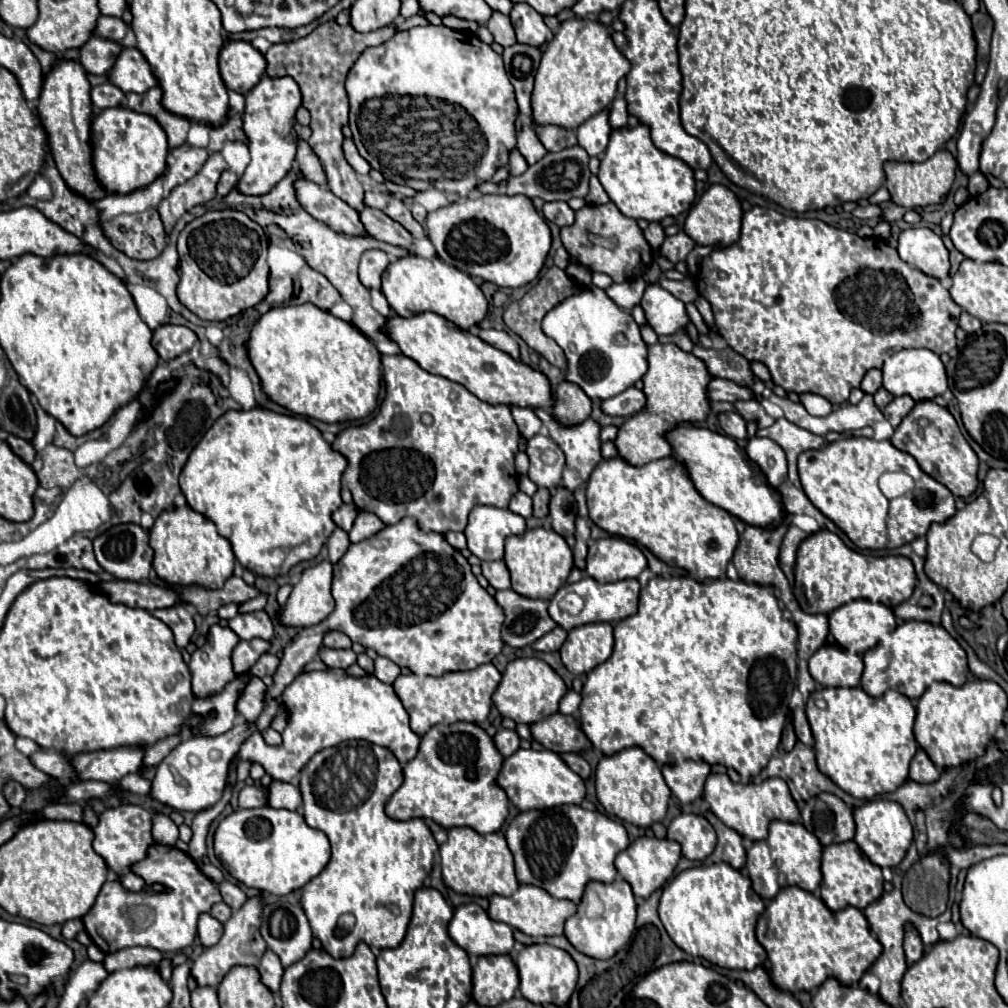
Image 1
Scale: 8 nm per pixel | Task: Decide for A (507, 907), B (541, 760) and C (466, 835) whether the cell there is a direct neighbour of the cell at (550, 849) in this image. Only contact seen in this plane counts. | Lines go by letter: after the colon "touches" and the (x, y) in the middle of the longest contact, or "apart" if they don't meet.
A: touches (549, 892)
B: touches (548, 807)
C: touches (512, 857)

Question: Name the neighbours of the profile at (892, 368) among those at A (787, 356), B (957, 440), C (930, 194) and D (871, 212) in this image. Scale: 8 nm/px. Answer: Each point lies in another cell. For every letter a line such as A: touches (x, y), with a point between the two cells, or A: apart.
A: touches (907, 348)
B: touches (924, 399)
C: apart
D: apart

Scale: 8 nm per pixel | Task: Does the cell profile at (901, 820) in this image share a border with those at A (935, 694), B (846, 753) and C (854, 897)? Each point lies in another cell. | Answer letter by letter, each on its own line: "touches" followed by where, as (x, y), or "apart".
A: apart
B: touches (873, 798)
C: touches (865, 854)

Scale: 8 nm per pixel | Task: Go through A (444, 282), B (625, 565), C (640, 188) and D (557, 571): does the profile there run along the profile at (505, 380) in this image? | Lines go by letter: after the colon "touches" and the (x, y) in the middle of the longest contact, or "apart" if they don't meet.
A: touches (436, 314)
B: apart
C: apart
D: apart

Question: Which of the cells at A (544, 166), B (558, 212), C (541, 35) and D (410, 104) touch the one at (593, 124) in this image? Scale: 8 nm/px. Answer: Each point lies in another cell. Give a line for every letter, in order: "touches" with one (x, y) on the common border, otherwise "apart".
A: touches (584, 149)
B: apart
C: apart
D: apart

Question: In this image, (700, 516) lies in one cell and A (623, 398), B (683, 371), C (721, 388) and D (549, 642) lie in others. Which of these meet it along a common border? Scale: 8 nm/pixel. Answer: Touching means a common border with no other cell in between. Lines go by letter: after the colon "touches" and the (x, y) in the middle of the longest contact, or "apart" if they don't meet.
A: apart
B: touches (642, 464)
C: apart
D: apart

